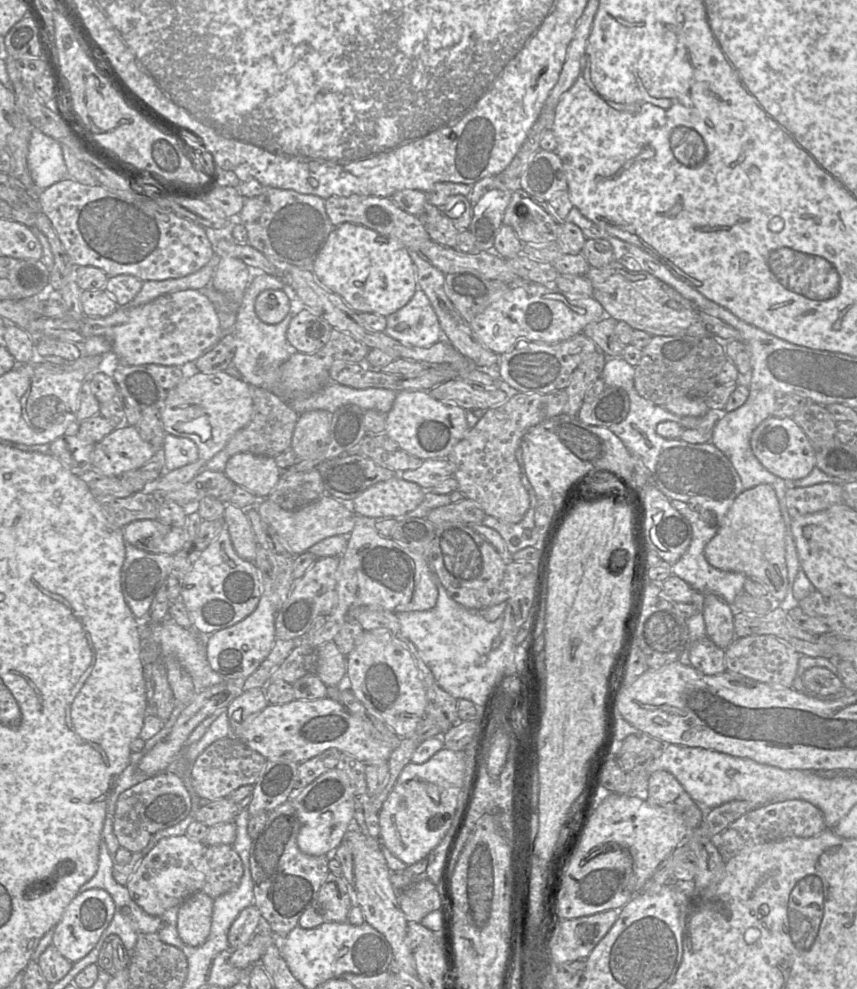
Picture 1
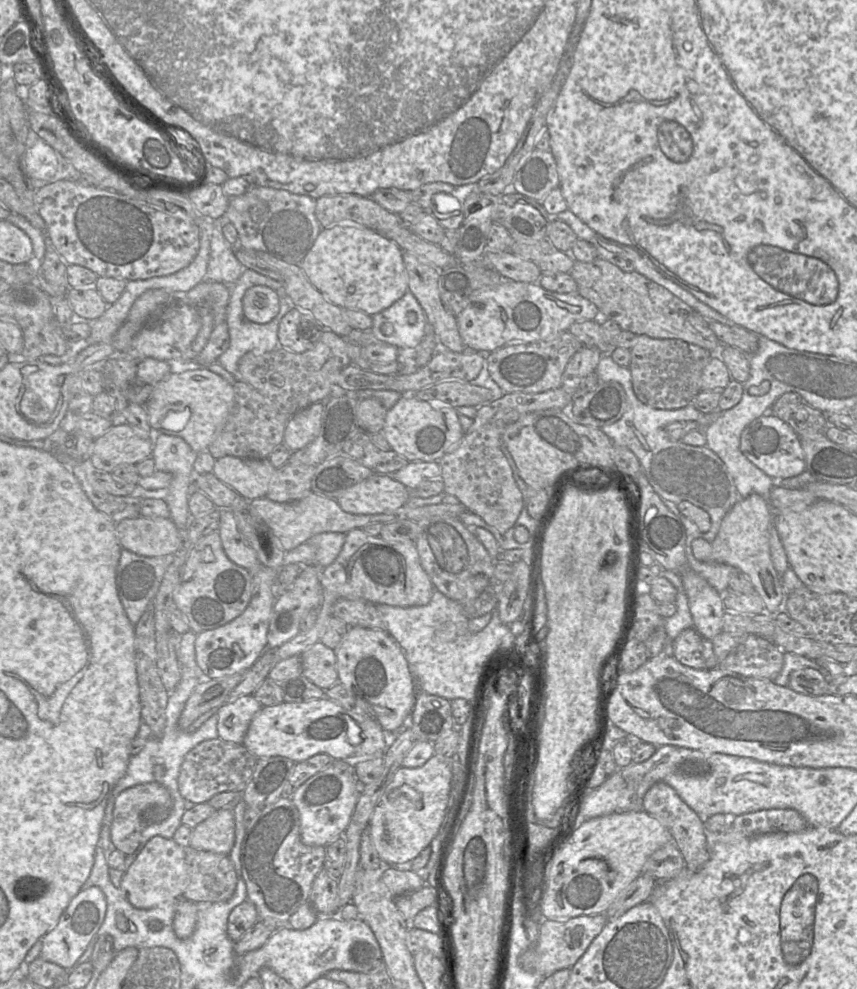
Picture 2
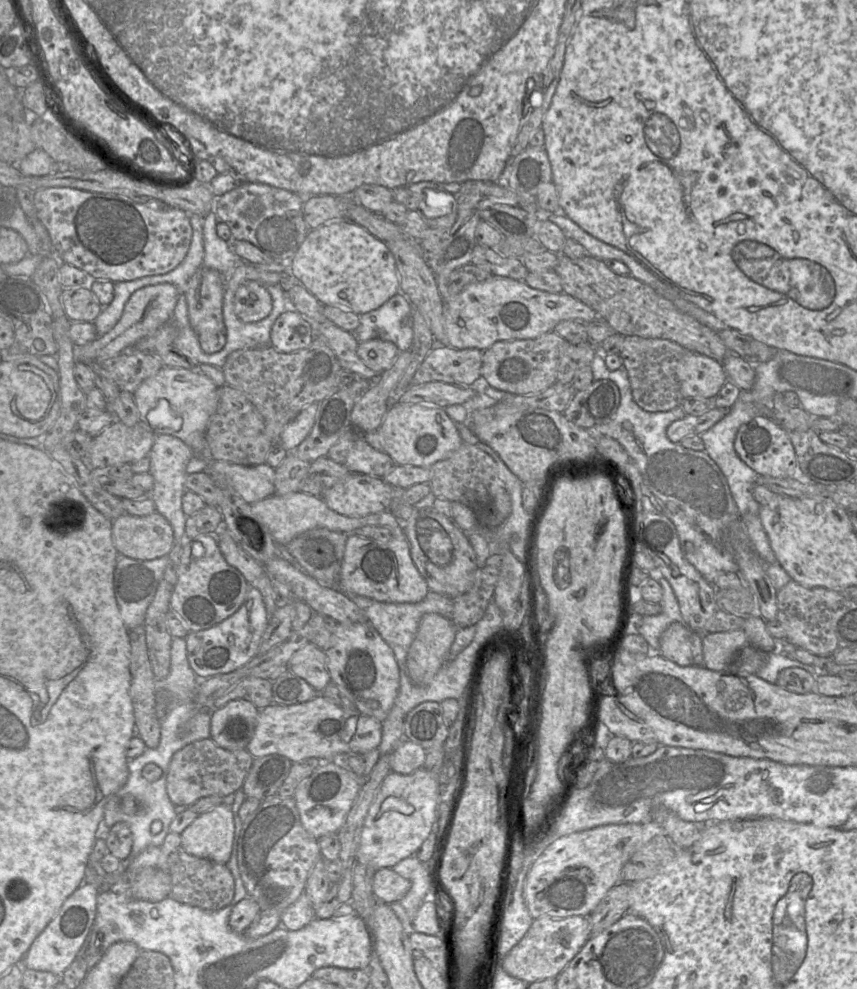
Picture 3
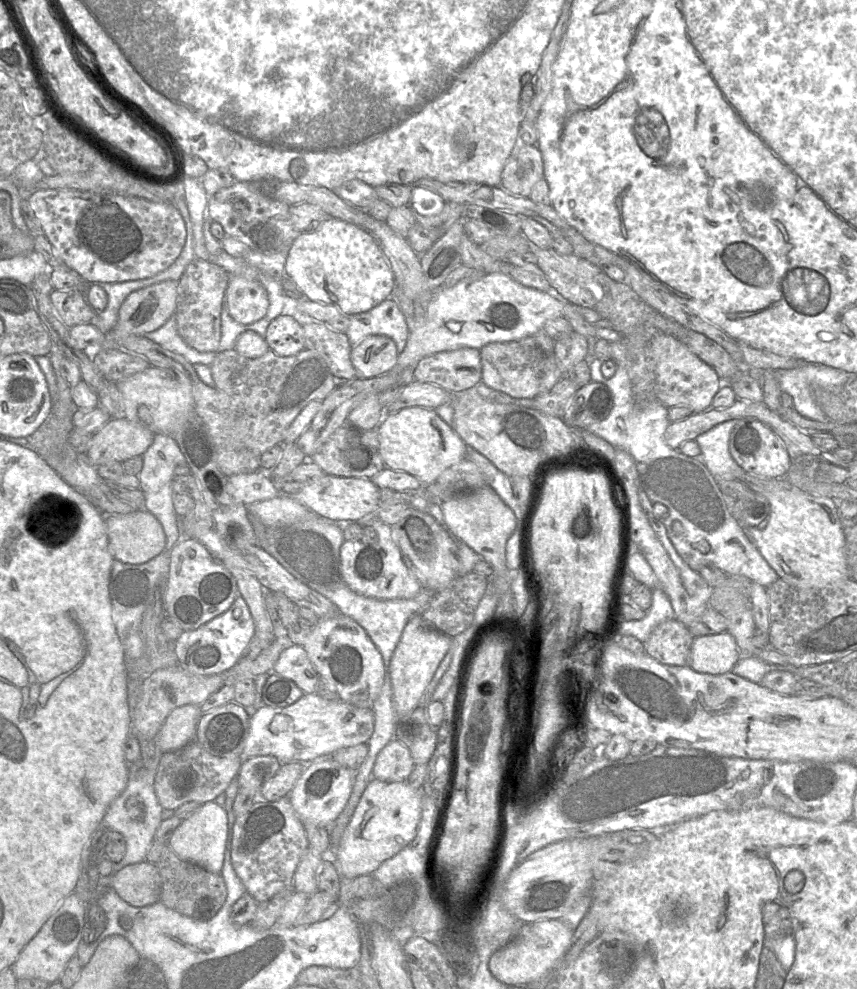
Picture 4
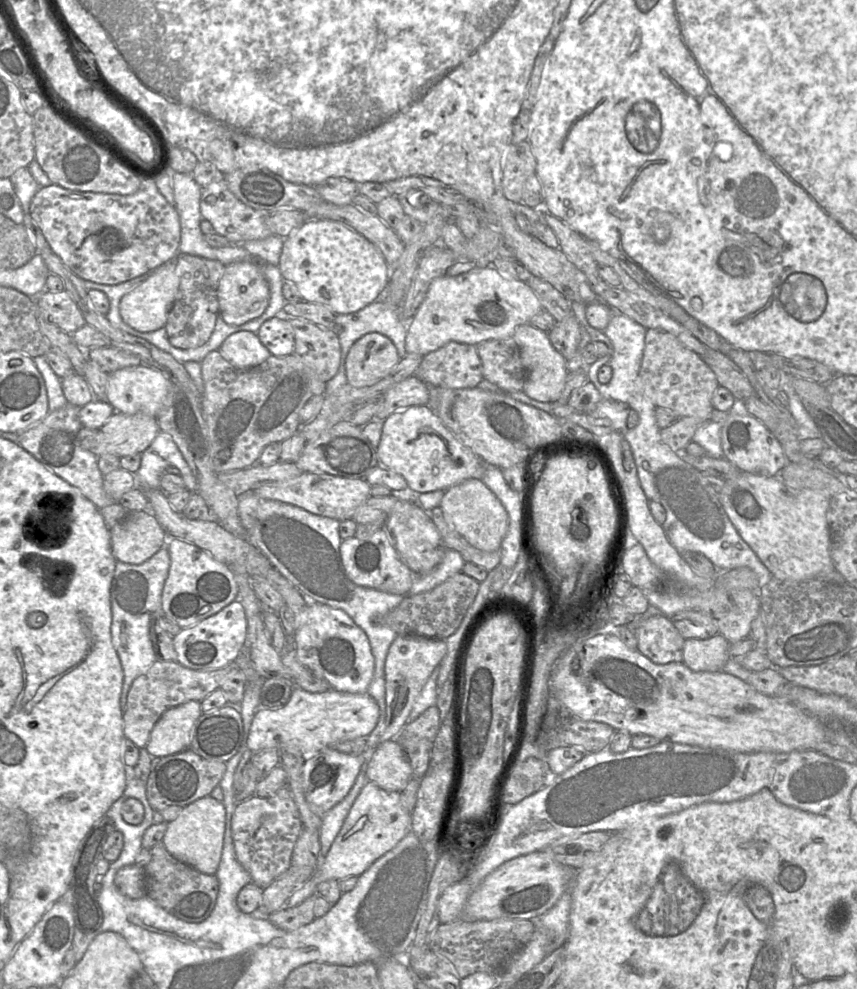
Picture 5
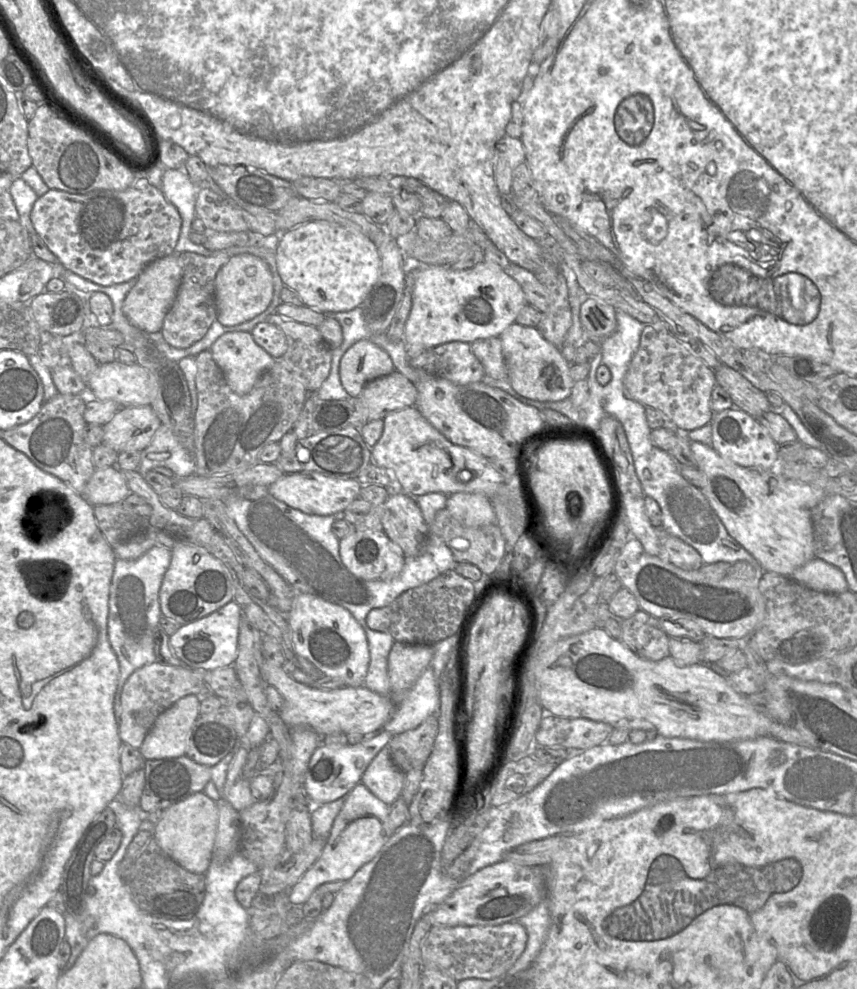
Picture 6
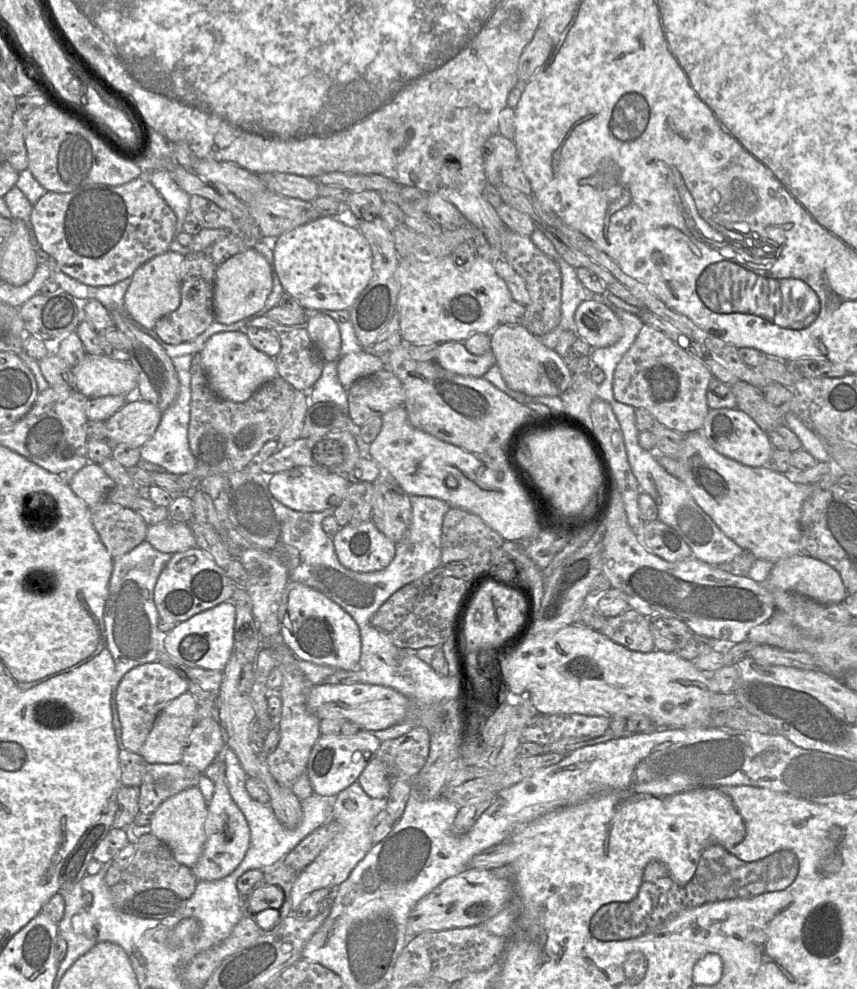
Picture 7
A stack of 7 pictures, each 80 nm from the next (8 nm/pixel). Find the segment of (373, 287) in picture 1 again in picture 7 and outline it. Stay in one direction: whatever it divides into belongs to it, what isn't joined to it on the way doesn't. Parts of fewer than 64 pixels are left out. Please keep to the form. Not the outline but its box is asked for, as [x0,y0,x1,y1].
[272,217,373,313]

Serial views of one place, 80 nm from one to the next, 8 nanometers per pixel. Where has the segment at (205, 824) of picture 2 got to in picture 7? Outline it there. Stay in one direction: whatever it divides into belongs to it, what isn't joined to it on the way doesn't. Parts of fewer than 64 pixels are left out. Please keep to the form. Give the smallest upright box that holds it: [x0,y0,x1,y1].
[151,787,208,869]

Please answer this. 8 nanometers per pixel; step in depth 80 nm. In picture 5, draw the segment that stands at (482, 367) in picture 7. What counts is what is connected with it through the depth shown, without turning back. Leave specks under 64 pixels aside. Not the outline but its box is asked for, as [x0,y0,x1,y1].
[414,342,483,388]

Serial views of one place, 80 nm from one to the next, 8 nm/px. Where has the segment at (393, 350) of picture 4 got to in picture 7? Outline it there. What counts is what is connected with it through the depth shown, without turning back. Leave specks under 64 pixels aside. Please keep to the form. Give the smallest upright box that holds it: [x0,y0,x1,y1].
[337,349,385,391]

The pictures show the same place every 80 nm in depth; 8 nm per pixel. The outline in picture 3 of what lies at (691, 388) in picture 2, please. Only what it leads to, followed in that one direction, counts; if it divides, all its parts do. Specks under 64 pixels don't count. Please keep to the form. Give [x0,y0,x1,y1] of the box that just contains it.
[618,337,692,412]

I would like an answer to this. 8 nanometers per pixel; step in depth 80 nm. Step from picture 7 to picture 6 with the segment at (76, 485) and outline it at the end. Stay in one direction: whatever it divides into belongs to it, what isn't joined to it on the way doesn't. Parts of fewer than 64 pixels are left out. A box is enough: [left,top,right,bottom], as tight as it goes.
[83,466,130,506]

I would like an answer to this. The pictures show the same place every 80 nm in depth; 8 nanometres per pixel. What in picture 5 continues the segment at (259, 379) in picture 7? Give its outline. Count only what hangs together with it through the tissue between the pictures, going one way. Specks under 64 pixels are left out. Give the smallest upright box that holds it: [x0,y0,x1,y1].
[218,331,272,369]

